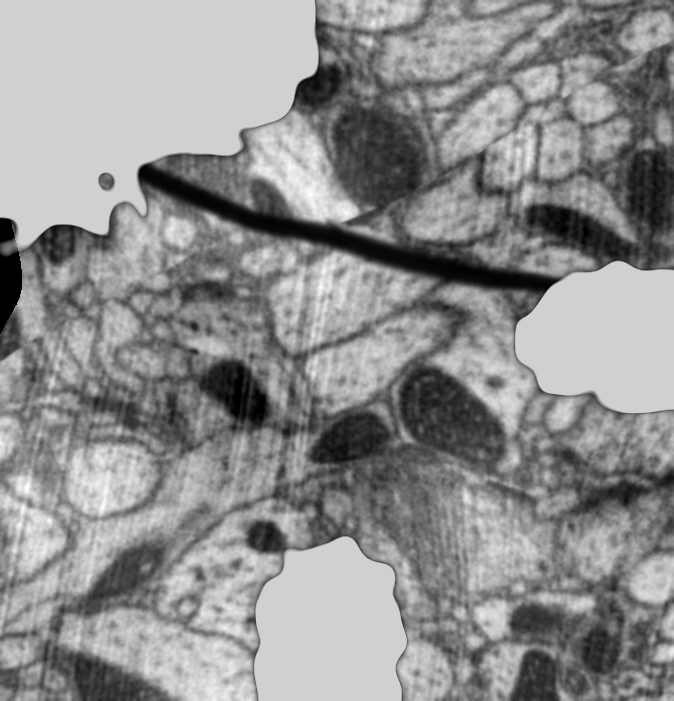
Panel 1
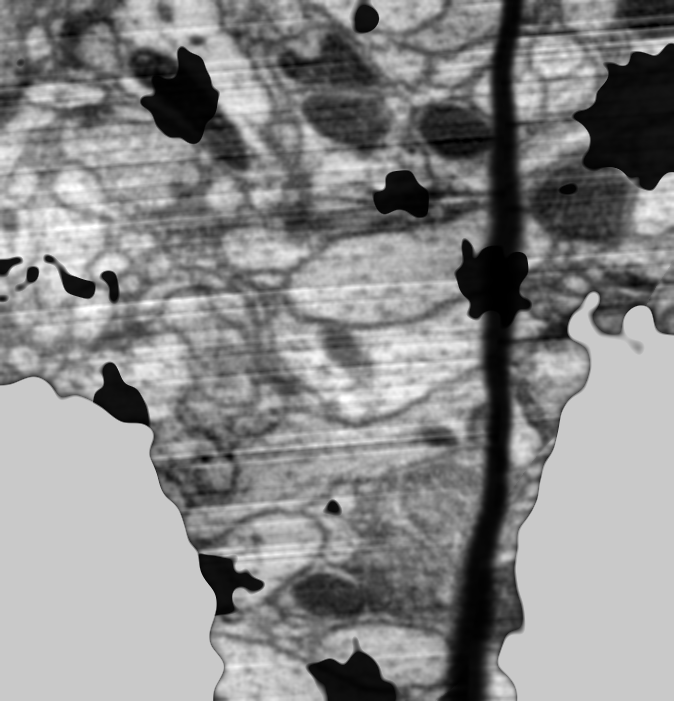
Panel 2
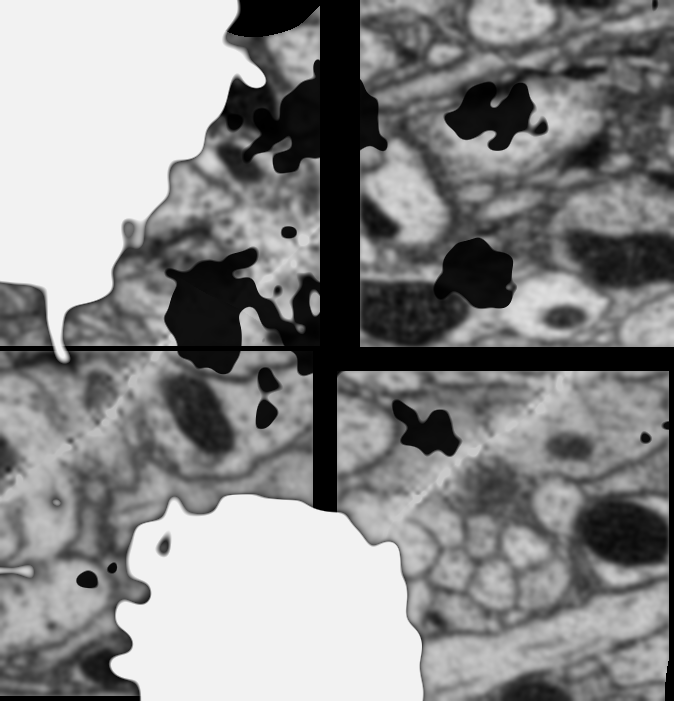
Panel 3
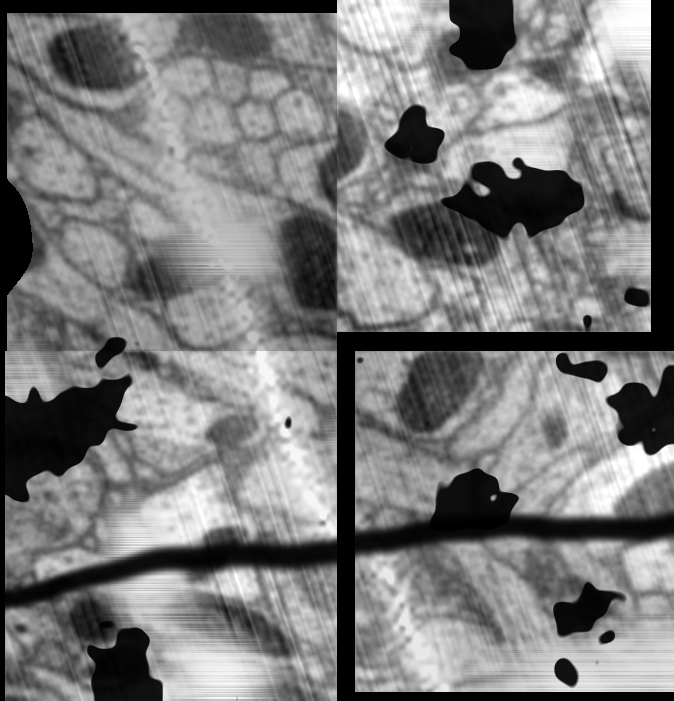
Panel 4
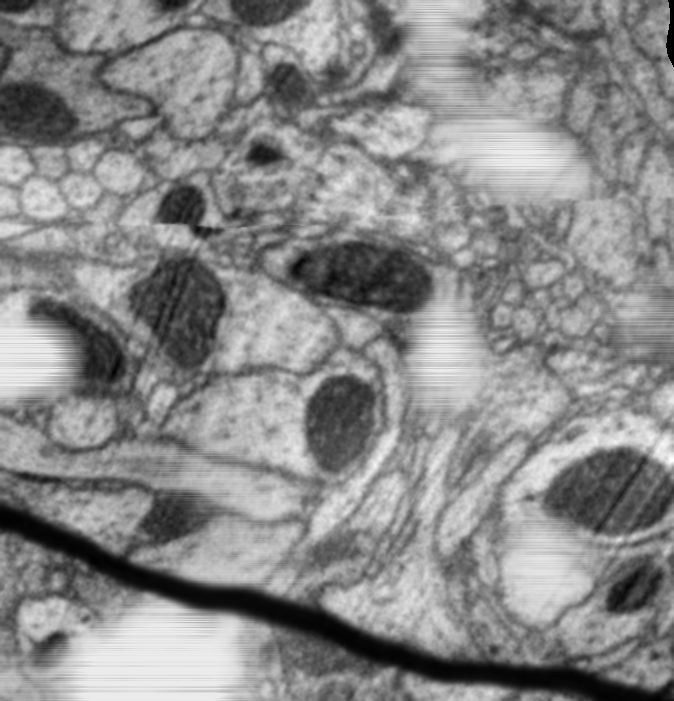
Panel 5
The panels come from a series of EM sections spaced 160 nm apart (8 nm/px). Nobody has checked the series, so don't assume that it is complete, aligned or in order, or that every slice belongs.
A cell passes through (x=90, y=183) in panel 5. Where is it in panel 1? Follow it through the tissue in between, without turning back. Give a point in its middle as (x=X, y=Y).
(x=509, y=155)

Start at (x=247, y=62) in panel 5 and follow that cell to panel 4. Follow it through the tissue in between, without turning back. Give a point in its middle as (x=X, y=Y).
(x=415, y=53)

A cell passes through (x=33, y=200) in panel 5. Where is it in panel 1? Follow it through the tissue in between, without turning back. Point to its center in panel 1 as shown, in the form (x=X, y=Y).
(x=561, y=151)

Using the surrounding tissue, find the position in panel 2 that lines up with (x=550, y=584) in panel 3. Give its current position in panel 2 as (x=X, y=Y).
(x=589, y=78)

